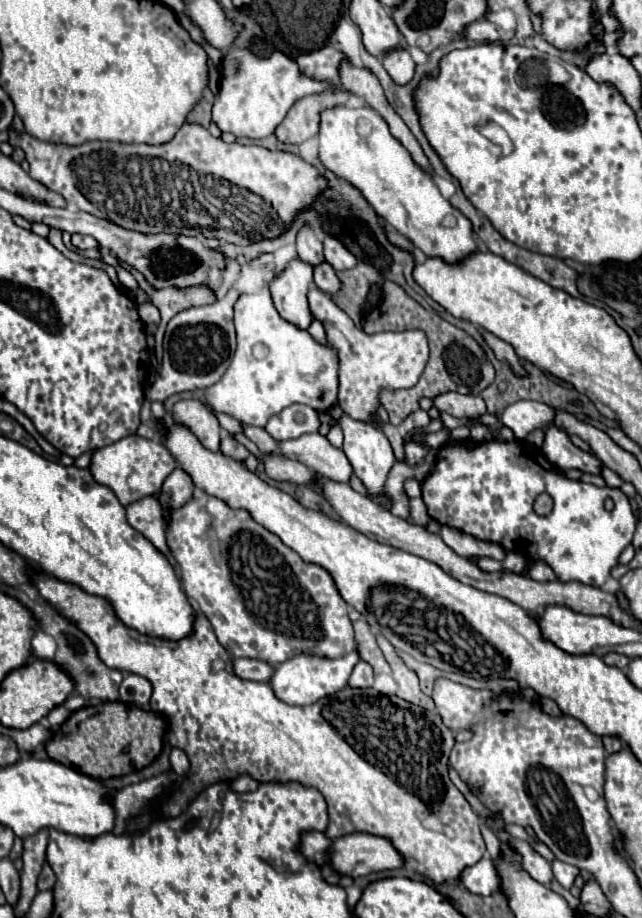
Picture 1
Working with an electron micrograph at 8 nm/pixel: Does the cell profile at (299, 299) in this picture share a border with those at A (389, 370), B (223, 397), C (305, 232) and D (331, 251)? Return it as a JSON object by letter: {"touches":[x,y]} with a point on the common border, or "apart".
{"A":{"touches":[307,301]},"B":{"touches":[281,315]},"C":{"touches":[305,261]},"D":"apart"}

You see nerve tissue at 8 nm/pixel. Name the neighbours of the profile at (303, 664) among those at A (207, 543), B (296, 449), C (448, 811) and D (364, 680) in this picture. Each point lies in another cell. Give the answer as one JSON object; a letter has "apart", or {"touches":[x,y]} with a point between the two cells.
{"A":{"touches":[315,655]},"B":"apart","C":{"touches":[299,704]},"D":{"touches":[351,672]}}

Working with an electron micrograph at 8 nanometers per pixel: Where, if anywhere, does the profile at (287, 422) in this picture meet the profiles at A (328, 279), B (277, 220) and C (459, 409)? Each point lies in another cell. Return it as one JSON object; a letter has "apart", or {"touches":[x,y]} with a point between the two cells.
{"A":"apart","B":"apart","C":"apart"}

